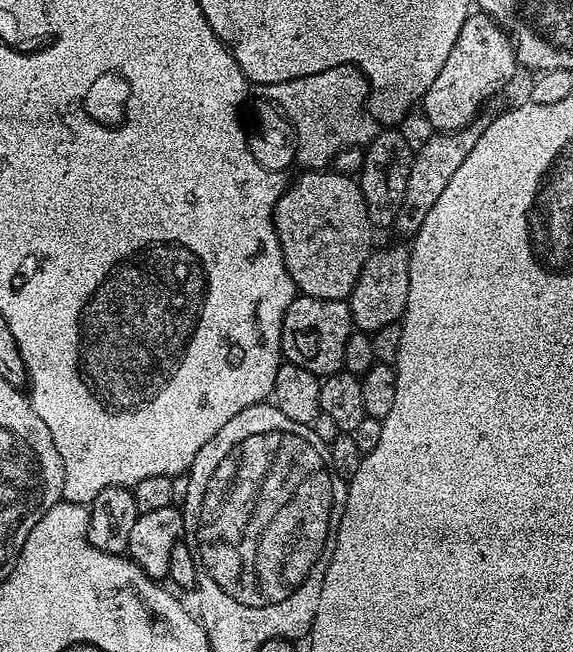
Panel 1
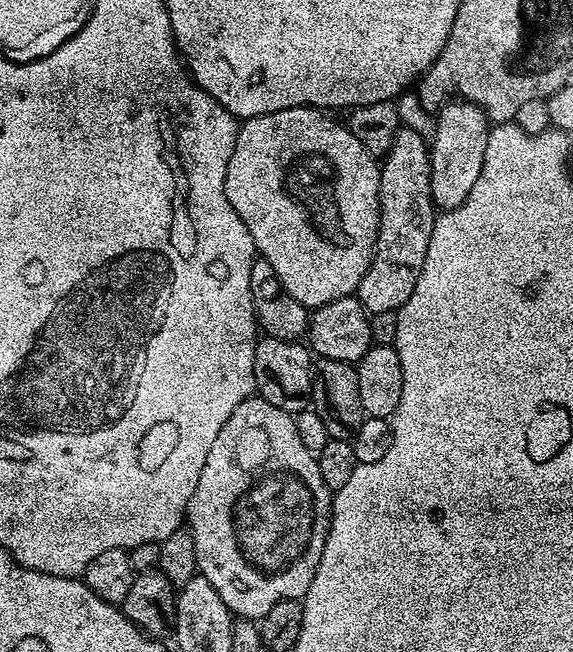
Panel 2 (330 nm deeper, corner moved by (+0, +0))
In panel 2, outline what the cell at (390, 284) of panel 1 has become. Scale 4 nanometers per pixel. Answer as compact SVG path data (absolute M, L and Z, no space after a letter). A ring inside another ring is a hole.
M408 126L397 130L390 150L382 158L380 164L380 225L376 235L376 249L372 255L370 266L356 287L355 297L372 316L399 312L400 307L414 294L414 286L418 286L418 274L422 274L422 262L426 262L426 250L430 246L430 234L434 230L434 222L438 209L432 202L430 190L430 166L433 164L430 155L430 144Z

